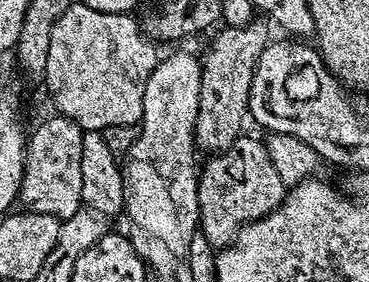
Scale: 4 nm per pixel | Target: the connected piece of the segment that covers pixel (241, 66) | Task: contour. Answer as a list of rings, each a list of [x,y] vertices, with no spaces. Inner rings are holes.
[[[259,19],[252,20],[250,25],[223,27],[220,30],[200,60],[201,91],[195,120],[196,148],[200,152],[209,151],[211,155],[227,150],[242,136],[243,123],[249,117],[248,95],[253,71],[261,51],[269,44],[267,29]]]

